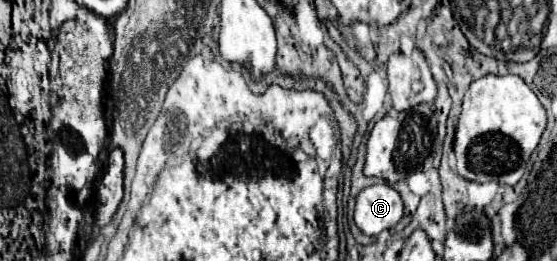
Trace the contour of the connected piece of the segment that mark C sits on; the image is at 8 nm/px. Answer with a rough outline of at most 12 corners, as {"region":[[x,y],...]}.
{"region":[[387,183],[357,195],[355,225],[377,237],[403,217]]}

